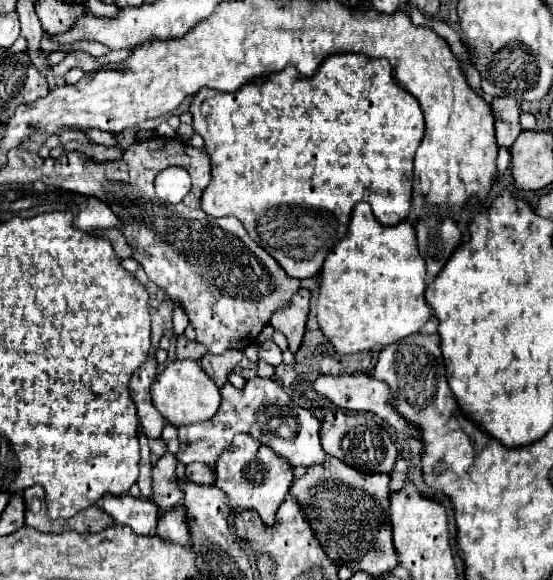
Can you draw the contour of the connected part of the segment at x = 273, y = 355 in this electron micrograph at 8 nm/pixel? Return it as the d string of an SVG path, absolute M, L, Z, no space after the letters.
M274 341L262 343L262 347L260 347L260 359L268 361L270 365L276 367L276 365L282 363L282 351L280 351L280 347Z

